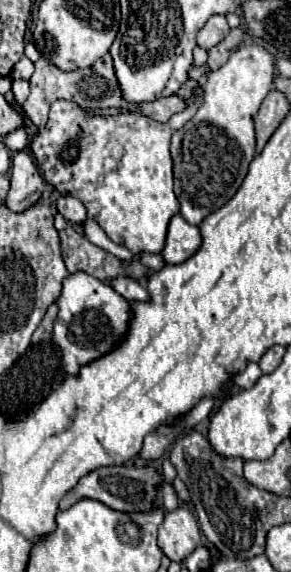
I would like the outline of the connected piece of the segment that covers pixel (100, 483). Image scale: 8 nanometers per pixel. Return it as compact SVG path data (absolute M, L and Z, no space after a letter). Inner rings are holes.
M113 465L113 467L101 467L91 471L89 475L85 475L63 499L61 499L61 511L69 509L71 505L75 505L77 501L89 497L89 499L97 499L105 505L109 505L111 509L117 511L145 511L151 509L157 501L155 495L155 487L161 485L161 475L157 475L155 469L151 467L127 467L127 465Z

